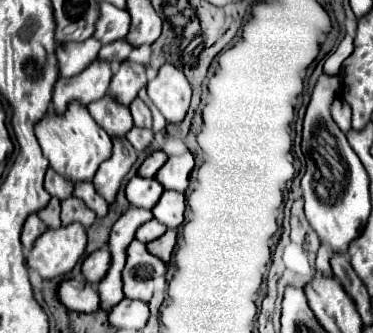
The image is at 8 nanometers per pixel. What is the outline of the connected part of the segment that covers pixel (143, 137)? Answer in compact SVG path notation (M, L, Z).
M133 127L129 133L127 133L127 139L131 141L131 145L135 147L135 151L143 151L151 139L153 139L153 131L151 129L141 129L141 127Z

